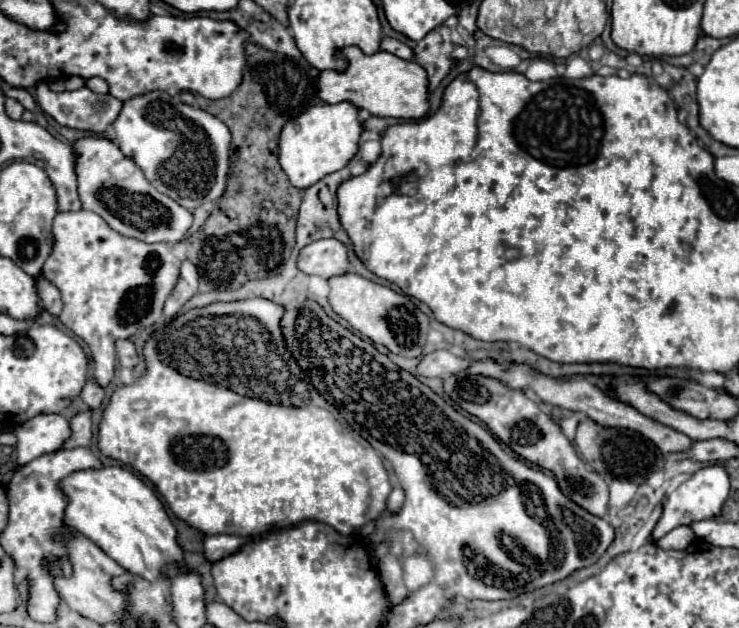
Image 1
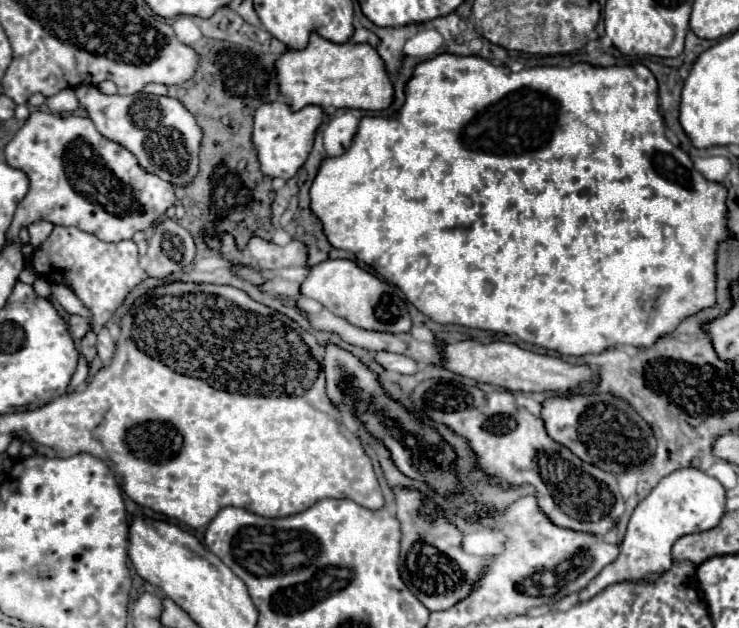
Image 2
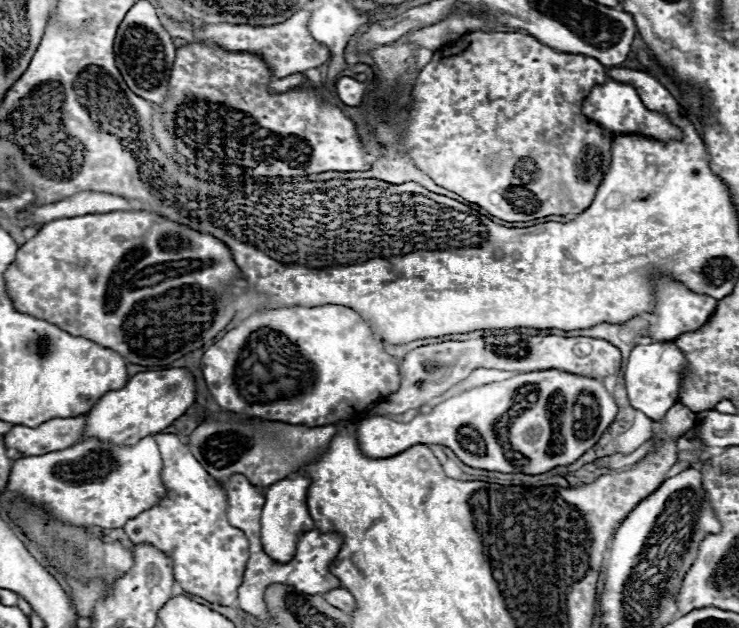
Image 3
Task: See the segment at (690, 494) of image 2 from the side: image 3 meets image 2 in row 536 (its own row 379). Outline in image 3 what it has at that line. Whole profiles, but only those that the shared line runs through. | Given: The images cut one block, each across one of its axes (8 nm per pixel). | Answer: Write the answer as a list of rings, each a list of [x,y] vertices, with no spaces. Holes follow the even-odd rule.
[[[654,342],[654,344],[636,346],[628,358],[624,372],[630,404],[636,410],[642,410],[652,420],[664,418],[668,408],[678,400],[680,376],[684,368],[686,368],[686,360],[672,342]]]

